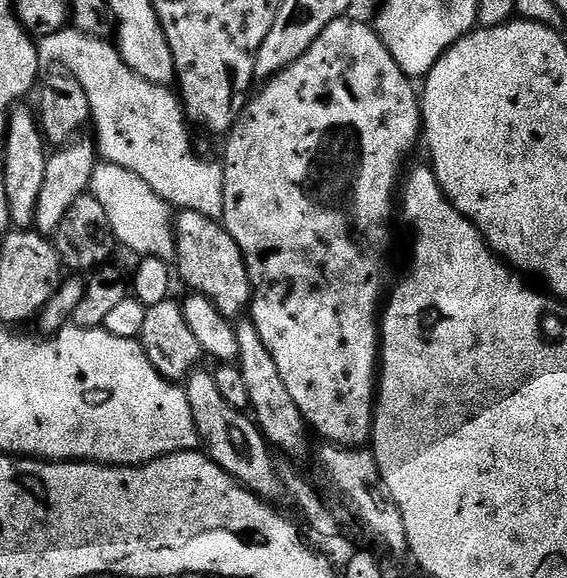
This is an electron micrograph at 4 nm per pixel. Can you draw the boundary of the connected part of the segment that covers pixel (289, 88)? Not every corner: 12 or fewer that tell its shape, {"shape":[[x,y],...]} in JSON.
{"shape":[[332,21],[225,136],[249,318],[371,442],[415,84]]}

